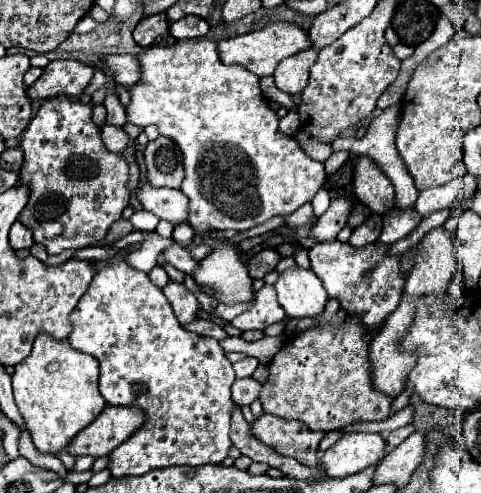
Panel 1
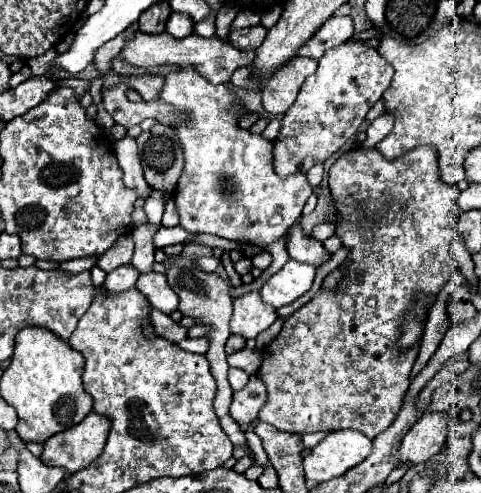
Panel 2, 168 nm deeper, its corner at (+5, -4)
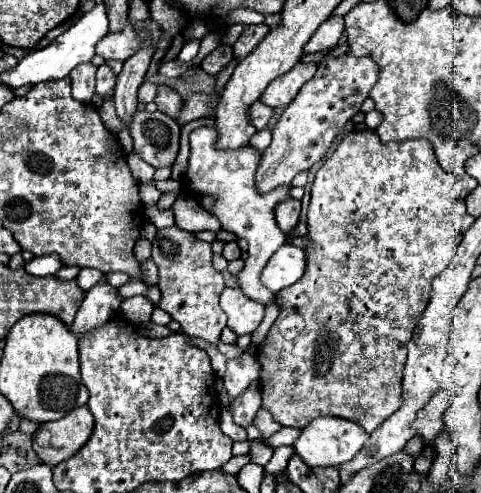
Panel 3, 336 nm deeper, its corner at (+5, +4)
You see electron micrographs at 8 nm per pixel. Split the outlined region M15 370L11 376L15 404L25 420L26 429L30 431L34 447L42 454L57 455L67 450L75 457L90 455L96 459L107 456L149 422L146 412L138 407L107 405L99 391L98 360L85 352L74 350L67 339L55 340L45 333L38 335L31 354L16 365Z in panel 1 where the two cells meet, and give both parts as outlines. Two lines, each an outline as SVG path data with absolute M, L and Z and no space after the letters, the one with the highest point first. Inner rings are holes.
M45 333L38 335L31 354L16 365L15 370L11 376L15 404L25 420L26 429L30 431L34 447L42 454L57 455L66 451L70 441L87 428L107 405L99 391L98 360L85 352L74 350L67 339L55 340Z
M106 405L100 415L87 428L82 429L82 432L74 437L74 440L70 441L70 444L67 445L67 451L75 457L90 455L94 459L110 455L114 449L118 448L119 444L126 442L136 430L148 422L146 412L138 407Z

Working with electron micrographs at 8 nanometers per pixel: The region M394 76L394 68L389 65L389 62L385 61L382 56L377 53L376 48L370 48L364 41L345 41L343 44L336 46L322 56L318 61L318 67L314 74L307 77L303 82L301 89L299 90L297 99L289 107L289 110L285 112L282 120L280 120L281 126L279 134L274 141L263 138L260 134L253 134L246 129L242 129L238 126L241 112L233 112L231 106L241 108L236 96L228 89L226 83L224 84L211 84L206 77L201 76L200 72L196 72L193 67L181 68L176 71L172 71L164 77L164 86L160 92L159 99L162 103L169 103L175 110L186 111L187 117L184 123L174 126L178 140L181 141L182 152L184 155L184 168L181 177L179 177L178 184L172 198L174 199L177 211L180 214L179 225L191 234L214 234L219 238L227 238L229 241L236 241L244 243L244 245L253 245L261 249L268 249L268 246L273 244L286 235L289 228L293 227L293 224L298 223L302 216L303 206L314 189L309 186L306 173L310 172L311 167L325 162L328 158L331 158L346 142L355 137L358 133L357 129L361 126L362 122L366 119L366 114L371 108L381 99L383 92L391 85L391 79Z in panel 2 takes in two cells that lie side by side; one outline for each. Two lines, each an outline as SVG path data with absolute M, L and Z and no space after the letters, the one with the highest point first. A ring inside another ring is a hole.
M345 41L322 56L314 74L307 77L299 90L297 99L285 112L277 138L273 141L273 162L277 176L285 179L295 173L308 173L311 167L331 158L346 142L355 137L366 114L381 99L391 85L394 68L364 41Z
M193 67L181 68L164 77L159 99L162 103L169 103L175 110L187 113L186 121L174 126L182 145L184 168L172 194L180 214L179 225L186 232L214 234L229 241L268 249L269 245L286 235L293 224L298 223L305 202L314 192L306 173L295 173L285 179L277 176L273 162L273 141L238 126L241 112L233 112L231 106L239 109L241 105L226 83L211 84Z

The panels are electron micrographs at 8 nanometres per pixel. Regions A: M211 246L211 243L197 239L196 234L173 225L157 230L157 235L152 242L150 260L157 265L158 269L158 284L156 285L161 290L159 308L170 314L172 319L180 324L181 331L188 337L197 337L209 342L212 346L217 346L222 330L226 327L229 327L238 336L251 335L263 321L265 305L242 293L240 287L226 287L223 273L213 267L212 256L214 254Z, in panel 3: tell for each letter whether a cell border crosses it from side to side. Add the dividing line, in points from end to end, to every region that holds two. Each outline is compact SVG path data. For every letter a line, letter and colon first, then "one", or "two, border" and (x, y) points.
A: two, border (226, 287), (220, 293), (219, 305), (226, 315), (227, 326)

